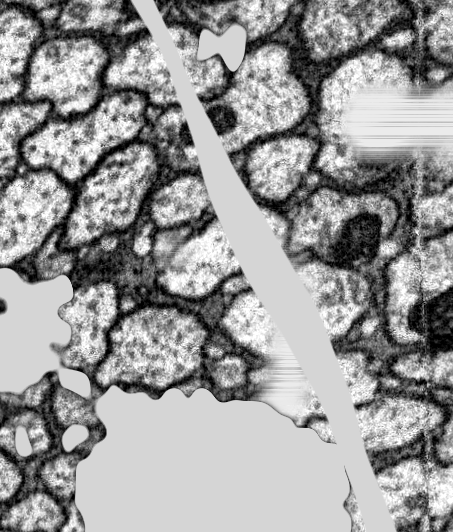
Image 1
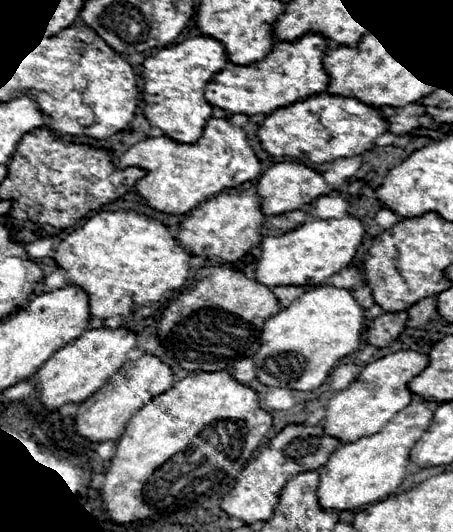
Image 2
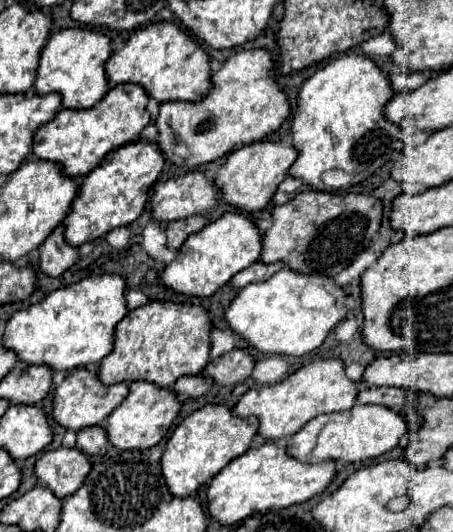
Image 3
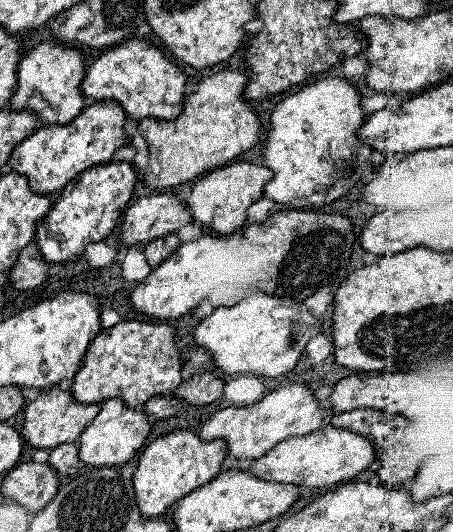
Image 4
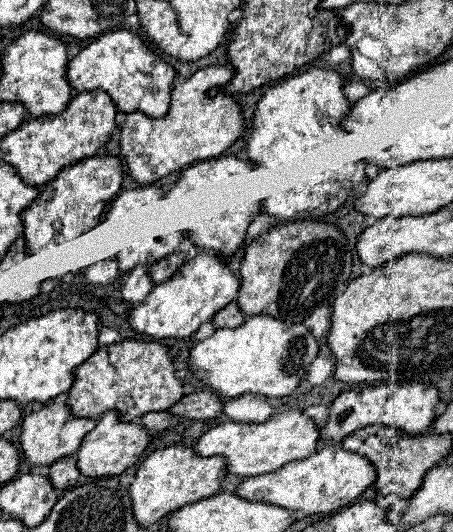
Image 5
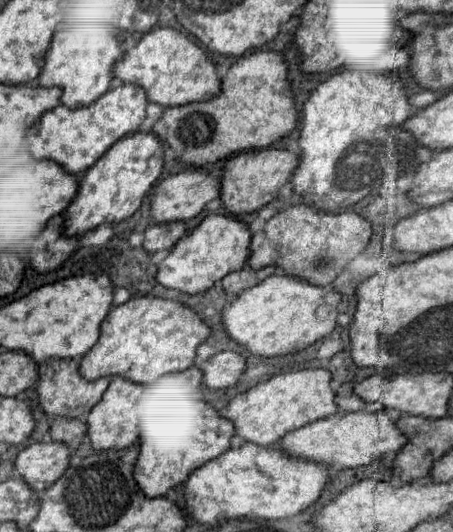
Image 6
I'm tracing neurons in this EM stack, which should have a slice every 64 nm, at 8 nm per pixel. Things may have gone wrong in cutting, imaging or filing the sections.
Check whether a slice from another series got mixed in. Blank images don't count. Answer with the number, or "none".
none

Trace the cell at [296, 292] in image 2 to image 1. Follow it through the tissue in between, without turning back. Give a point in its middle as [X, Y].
[234, 286]

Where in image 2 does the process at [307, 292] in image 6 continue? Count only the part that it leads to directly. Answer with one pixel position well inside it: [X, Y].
[301, 346]

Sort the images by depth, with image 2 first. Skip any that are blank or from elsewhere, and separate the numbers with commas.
2, 5, 4, 3, 1, 6

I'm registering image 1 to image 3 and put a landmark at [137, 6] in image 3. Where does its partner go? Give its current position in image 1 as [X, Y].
[126, 16]

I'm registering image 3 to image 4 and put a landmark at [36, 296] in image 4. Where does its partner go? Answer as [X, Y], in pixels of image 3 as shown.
[56, 284]

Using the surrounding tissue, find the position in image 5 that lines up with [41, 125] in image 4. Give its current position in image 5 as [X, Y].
[35, 112]

